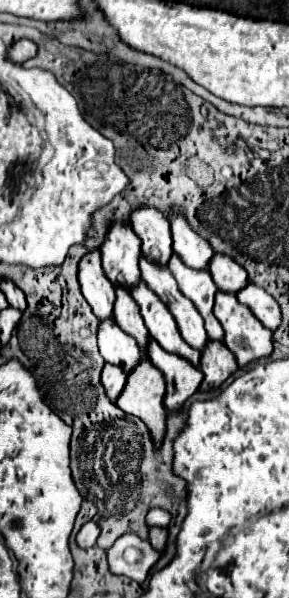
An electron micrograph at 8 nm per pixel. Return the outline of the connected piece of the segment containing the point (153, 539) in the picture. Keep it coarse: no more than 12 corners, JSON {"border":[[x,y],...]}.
{"border":[[150,529],[148,539],[154,549],[166,551],[168,529]]}

